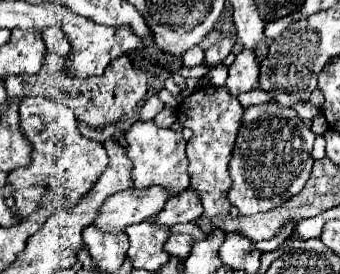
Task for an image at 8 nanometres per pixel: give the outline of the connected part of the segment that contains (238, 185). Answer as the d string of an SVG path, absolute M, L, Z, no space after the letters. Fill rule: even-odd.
M275 101L247 107L229 161L231 189L227 199L231 205L235 205L241 215L255 215L271 211L297 195L311 175L313 141L313 131L303 125L301 117L291 107L279 107ZM253 127L263 135L253 135Z

